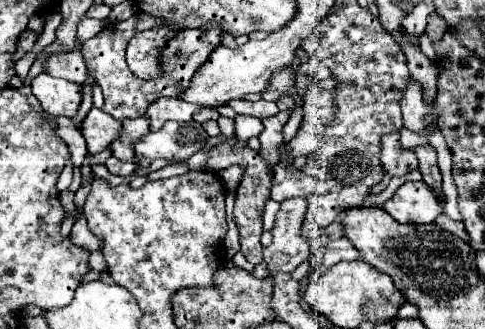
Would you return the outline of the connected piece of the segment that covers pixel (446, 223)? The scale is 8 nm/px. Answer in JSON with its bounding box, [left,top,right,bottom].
[434,215,468,241]

